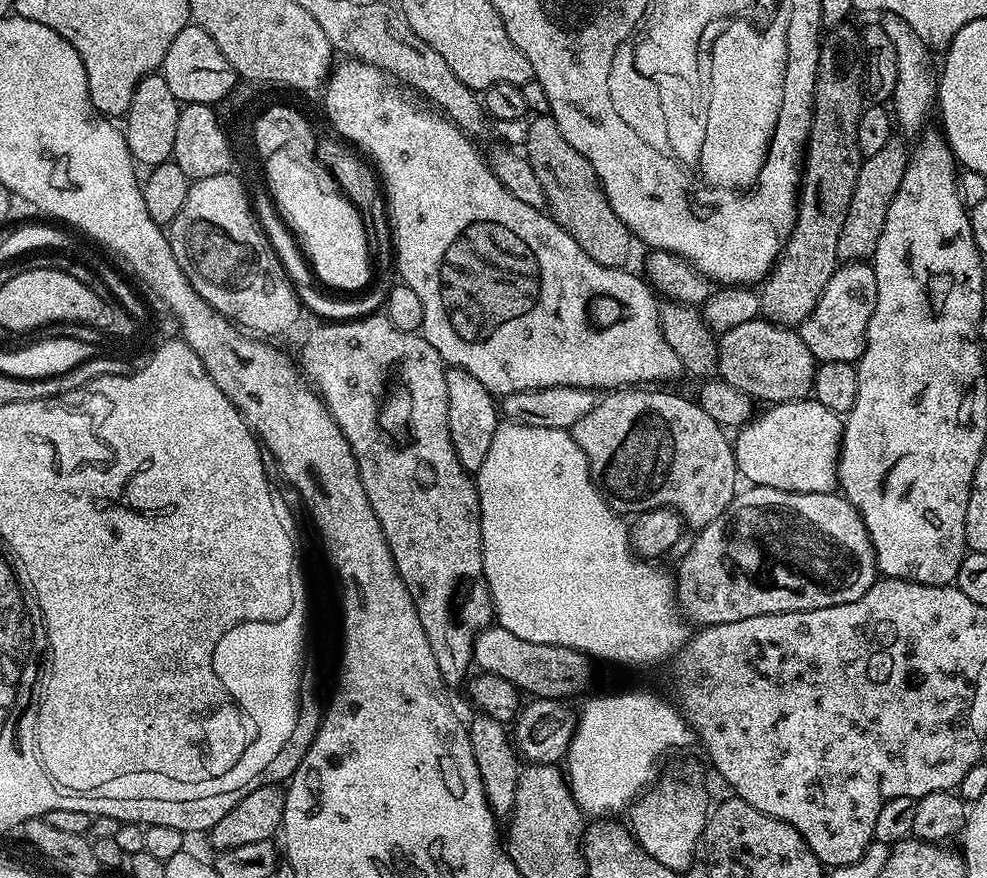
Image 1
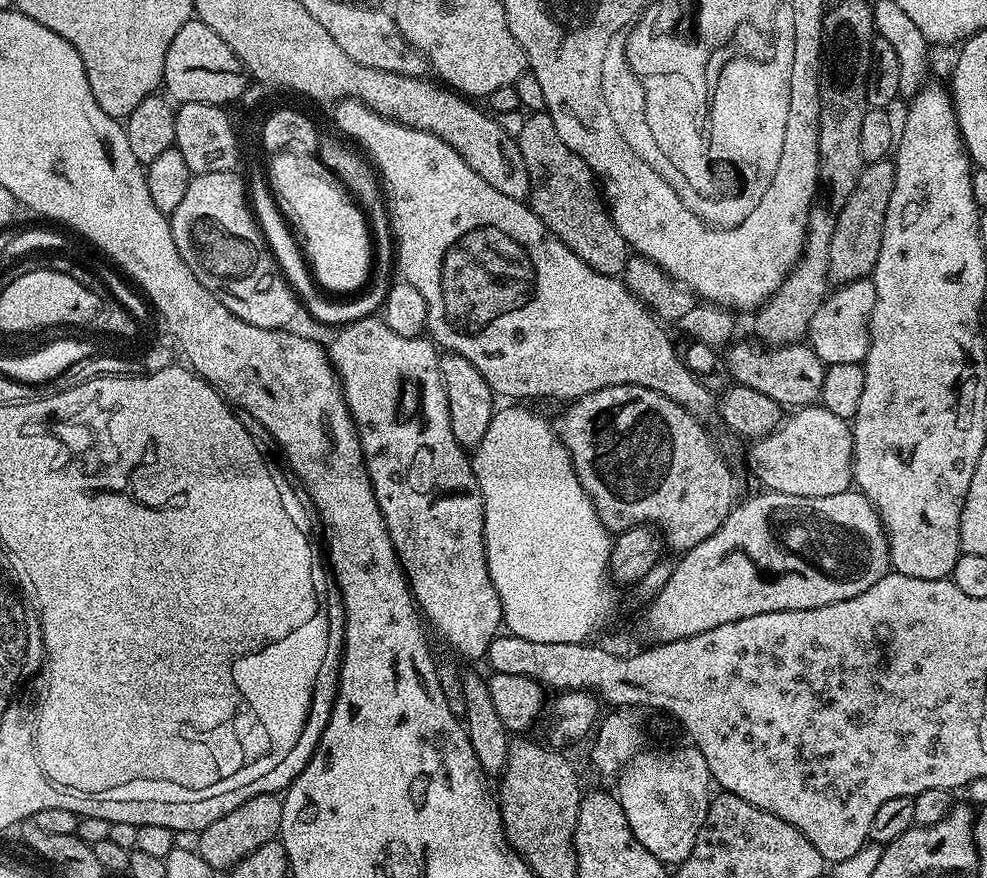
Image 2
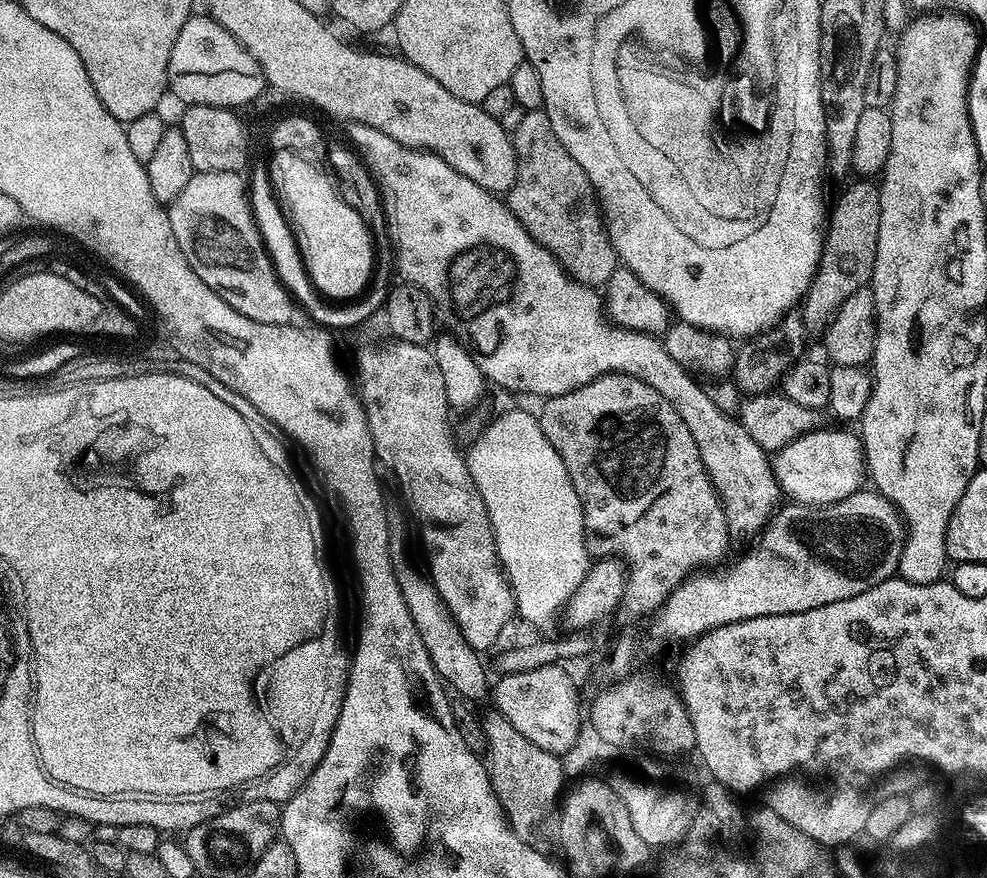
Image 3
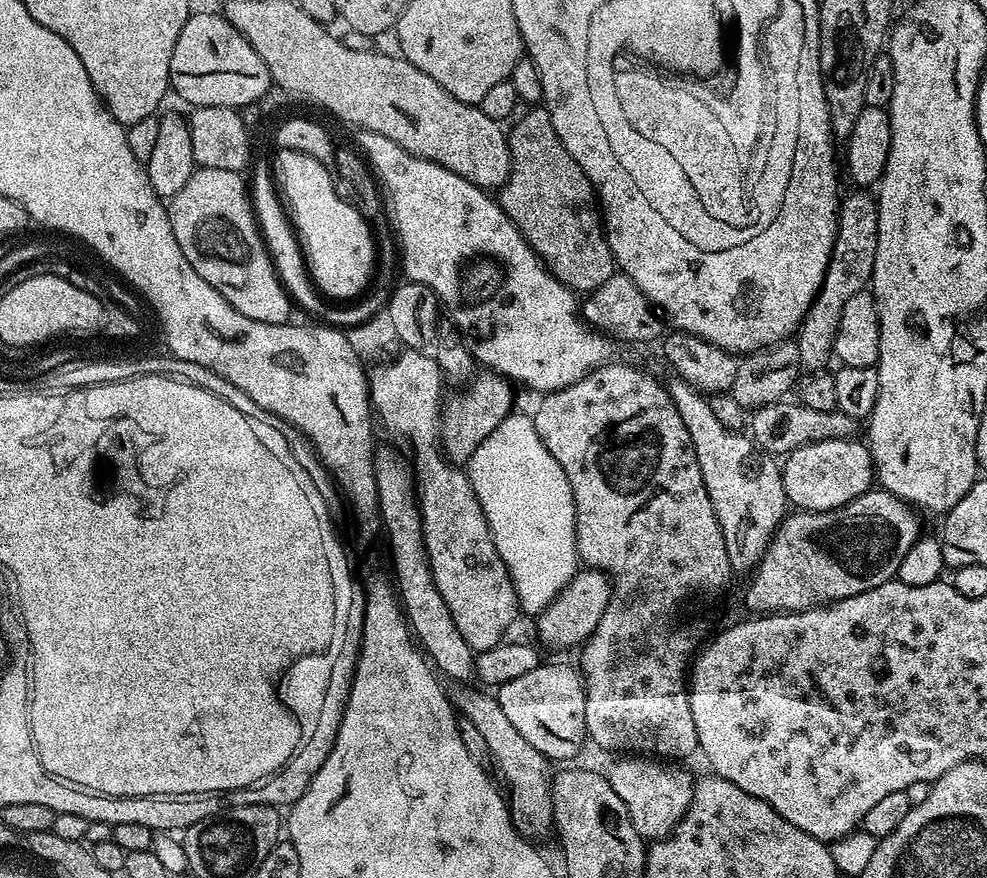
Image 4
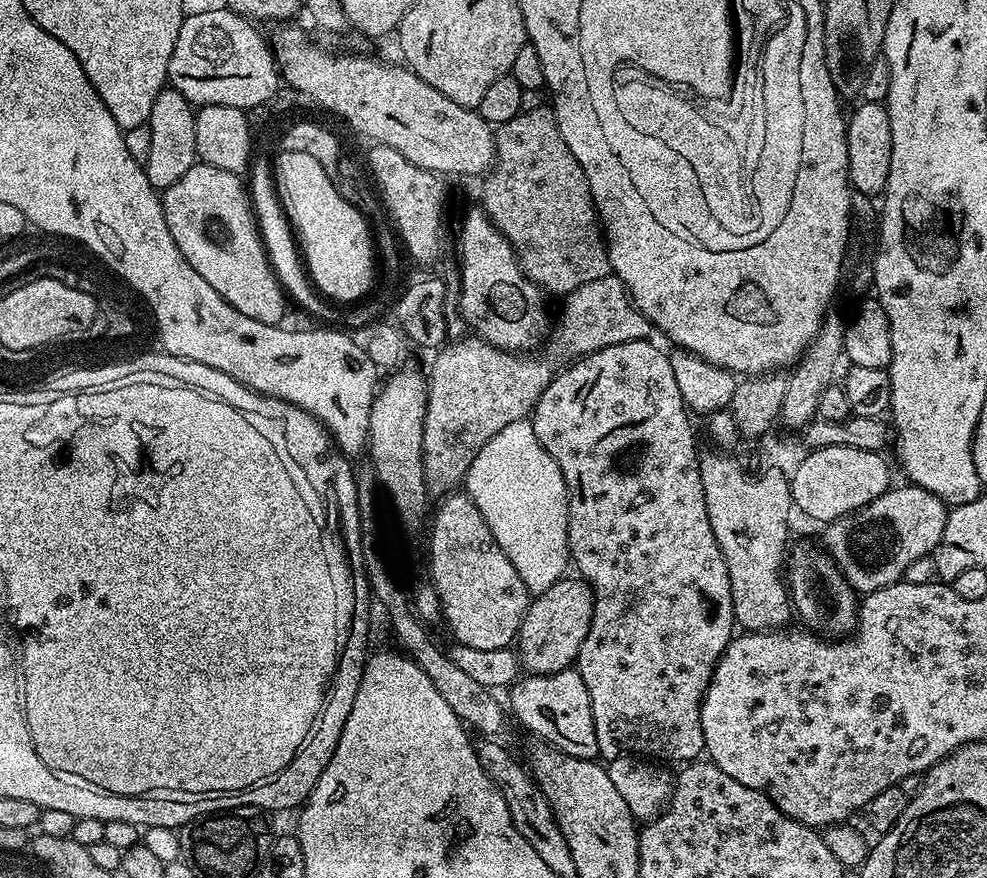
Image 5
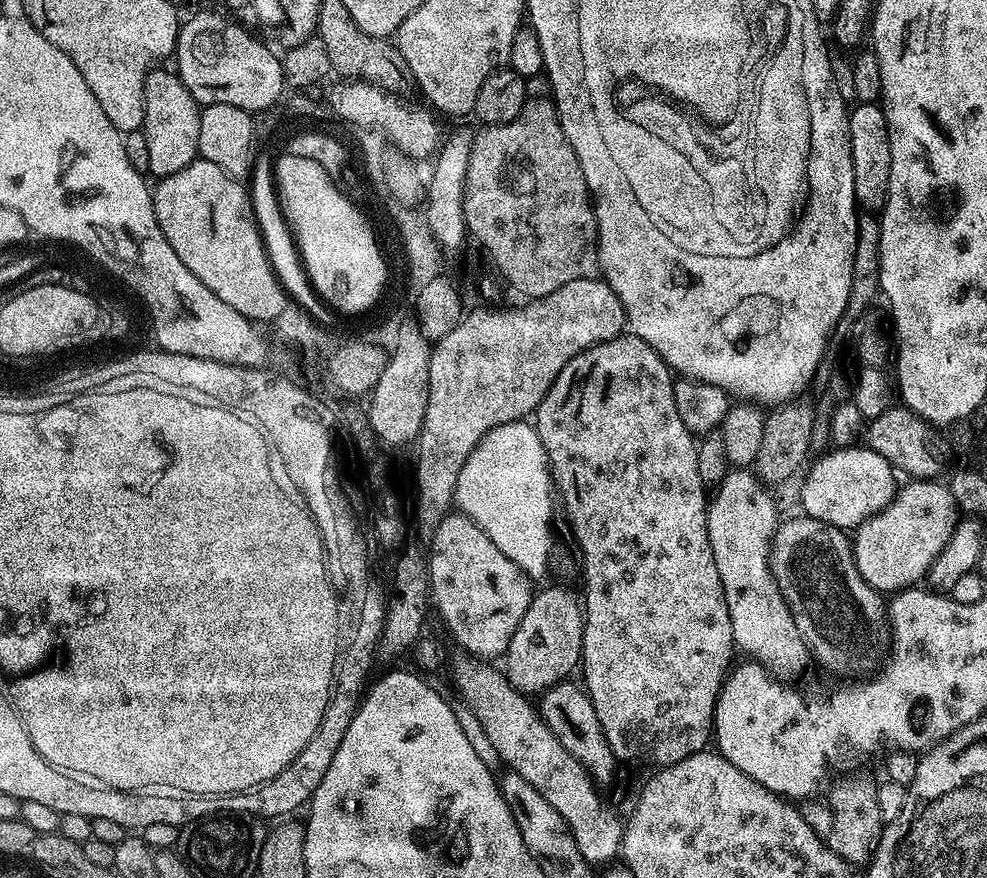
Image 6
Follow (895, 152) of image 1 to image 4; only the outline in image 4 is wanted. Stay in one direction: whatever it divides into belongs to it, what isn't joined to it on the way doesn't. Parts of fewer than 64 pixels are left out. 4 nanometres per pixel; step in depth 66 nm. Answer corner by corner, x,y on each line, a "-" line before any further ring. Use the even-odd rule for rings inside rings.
852,190
841,199
836,213
836,237
826,266
822,286
816,291
814,302
798,328
795,337
800,351
800,362
805,369
820,370
829,359
833,359
834,338
838,334
838,324
842,322
842,310
854,294
869,287
874,270
874,254
878,254
878,210
877,197
864,190
-
872,195
872,196
868,196
-
808,367
808,368
807,368

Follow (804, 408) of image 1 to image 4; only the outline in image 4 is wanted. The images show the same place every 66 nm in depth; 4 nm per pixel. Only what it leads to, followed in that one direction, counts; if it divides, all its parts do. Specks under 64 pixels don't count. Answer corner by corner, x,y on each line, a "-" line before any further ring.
859,439
823,440
804,444
782,460
784,489
789,505
806,512
829,512
850,503
874,484
872,454

